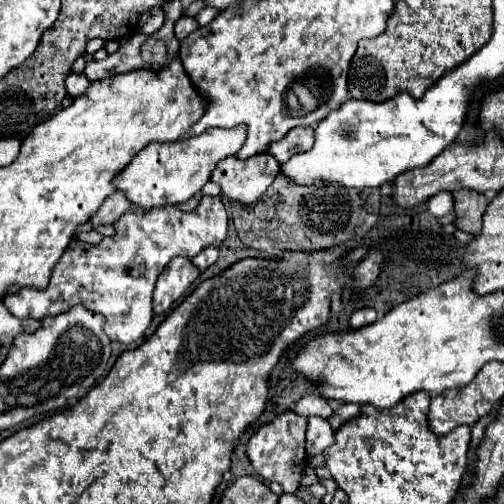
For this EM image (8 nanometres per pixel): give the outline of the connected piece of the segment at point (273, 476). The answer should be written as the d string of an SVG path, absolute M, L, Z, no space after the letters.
M287 411L277 415L271 423L259 427L247 445L247 455L251 459L253 469L265 479L265 481L277 481L285 493L295 493L299 487L299 481L303 477L303 471L307 467L307 451L305 451L305 431L307 431L307 419Z

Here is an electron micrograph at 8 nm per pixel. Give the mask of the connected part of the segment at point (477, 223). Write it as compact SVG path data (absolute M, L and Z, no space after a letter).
M469 189L453 191L453 197L455 197L455 213L457 213L455 225L461 231L477 235L481 231L481 217L489 205L489 199Z

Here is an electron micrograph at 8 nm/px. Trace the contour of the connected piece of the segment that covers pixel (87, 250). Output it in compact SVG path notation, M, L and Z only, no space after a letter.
M203 197L199 207L191 213L185 213L173 205L165 205L161 209L141 209L139 205L133 205L123 217L115 223L115 235L103 237L101 243L89 245L83 241L73 239L59 259L59 263L53 269L51 281L45 289L29 289L23 287L19 293L5 297L5 307L11 315L19 319L43 319L53 317L59 313L69 311L75 305L83 305L85 309L103 315L105 321L105 333L111 341L119 343L135 343L143 337L145 329L151 325L153 319L153 289L159 273L163 267L171 261L175 255L195 257L203 247L207 245L221 245L227 237L227 211L219 197Z

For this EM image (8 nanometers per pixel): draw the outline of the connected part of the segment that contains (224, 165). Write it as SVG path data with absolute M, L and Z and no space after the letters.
M261 153L245 161L229 157L219 163L219 167L211 175L211 181L217 183L223 195L227 195L229 199L255 203L273 183L279 169L279 163L269 153Z

